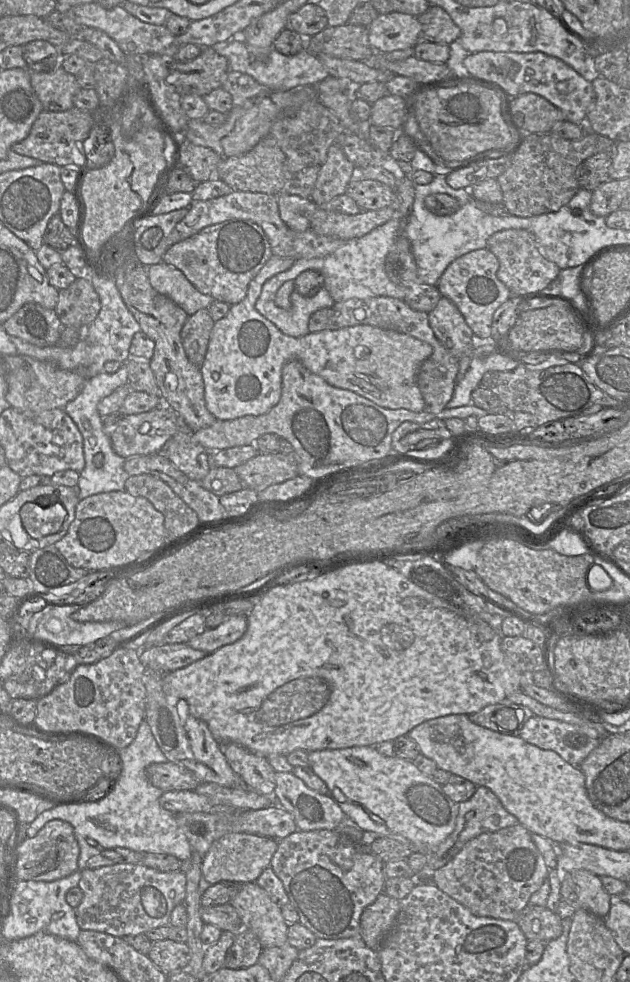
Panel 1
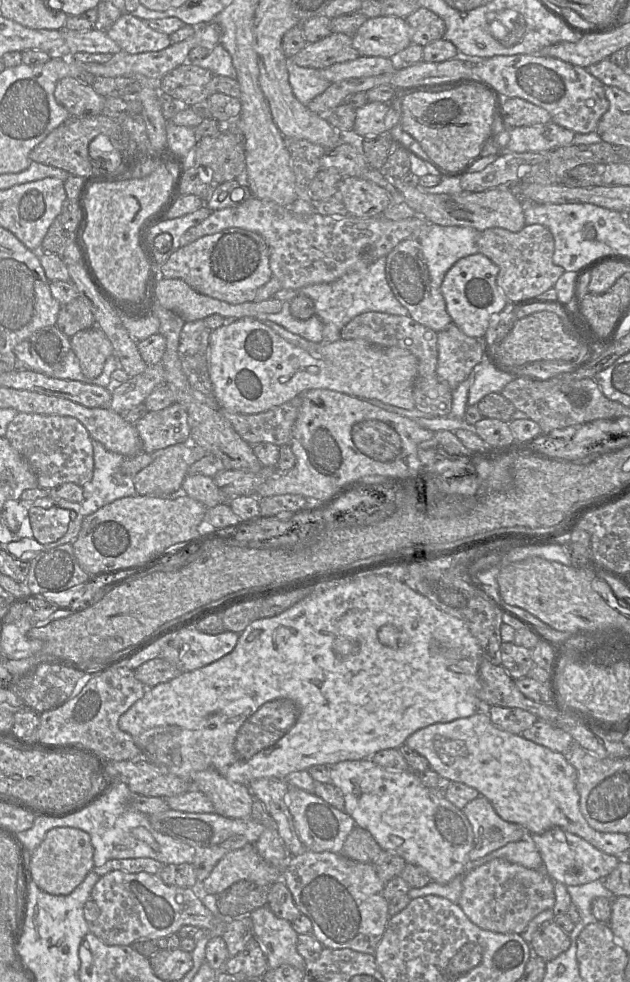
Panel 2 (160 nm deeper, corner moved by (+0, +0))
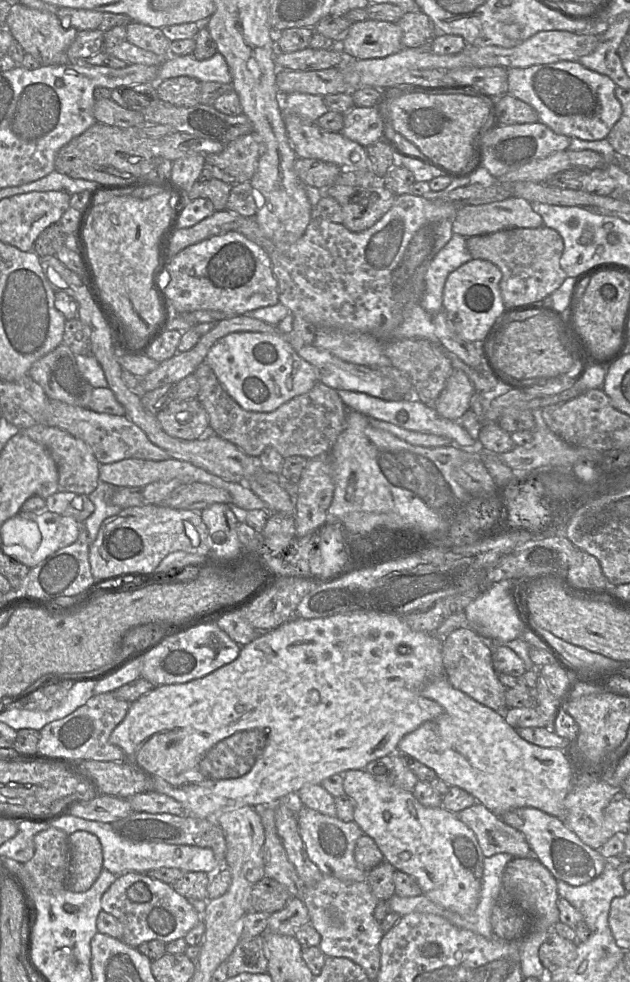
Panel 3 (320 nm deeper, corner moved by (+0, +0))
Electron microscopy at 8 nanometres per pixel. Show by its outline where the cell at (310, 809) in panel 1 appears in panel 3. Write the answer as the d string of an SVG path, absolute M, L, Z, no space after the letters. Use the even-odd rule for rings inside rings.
M302 806L297 812L297 822L307 854L323 875L331 875L348 882L367 880L368 872L358 866L354 857L356 841L363 835L363 831L354 821L344 822L338 817L330 817Z

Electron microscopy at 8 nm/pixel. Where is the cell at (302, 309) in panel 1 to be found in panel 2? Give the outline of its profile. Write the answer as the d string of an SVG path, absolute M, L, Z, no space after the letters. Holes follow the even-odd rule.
M290 301L282 302L280 312L266 314L263 320L272 321L308 341L315 343L323 341L323 325L320 318L314 314L306 320L296 319L290 313Z

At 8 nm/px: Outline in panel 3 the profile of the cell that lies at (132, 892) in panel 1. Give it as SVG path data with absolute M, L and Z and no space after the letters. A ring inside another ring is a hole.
M135 872L117 876L102 896L101 910L111 914L122 924L121 940L131 947L138 947L151 940L168 943L185 937L201 920L201 915L191 902L177 893L170 884L148 874Z

